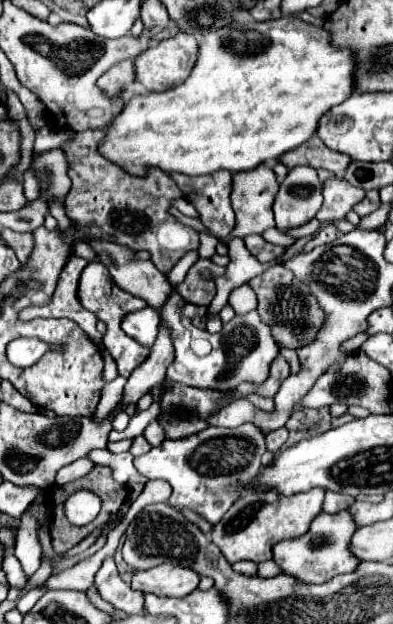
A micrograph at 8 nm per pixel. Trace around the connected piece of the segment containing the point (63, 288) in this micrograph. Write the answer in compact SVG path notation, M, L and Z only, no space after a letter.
M71 255L71 259L63 265L63 271L59 275L59 283L53 295L53 301L45 307L29 307L21 311L23 319L31 317L67 317L73 319L89 337L95 335L95 343L101 345L101 333L97 333L95 323L97 317L91 311L85 311L77 299L77 283L83 267L87 265L87 259Z

